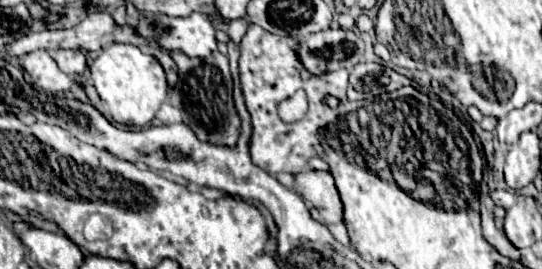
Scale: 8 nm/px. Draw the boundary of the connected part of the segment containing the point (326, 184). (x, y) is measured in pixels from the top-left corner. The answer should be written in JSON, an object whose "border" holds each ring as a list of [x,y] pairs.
{"border":[[[304,170],[294,174],[294,190],[308,200],[328,224],[342,222],[342,202],[334,178],[326,170]]]}

